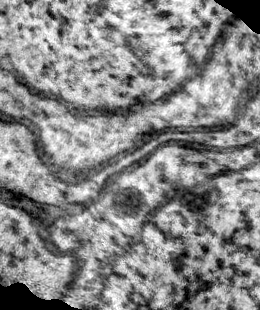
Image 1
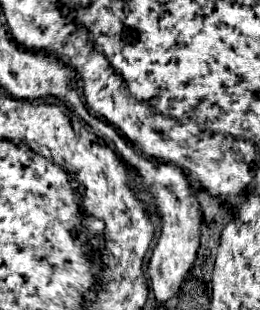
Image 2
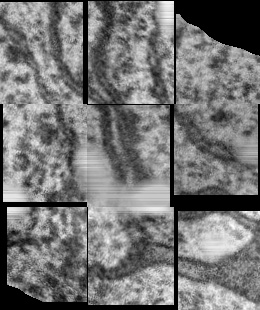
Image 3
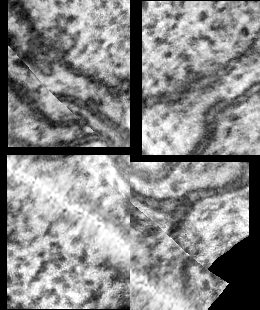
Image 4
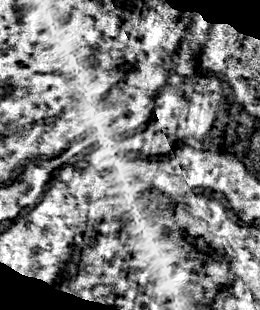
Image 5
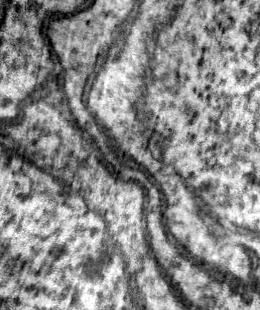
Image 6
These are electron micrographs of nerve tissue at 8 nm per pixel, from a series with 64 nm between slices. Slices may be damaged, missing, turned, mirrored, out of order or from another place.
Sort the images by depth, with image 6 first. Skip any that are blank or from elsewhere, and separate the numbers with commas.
6, 4, 1, 3, 2, 5

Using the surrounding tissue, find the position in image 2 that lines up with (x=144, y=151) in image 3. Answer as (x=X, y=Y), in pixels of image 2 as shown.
(x=115, y=163)

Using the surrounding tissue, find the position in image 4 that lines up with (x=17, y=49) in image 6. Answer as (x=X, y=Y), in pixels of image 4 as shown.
(x=225, y=220)

